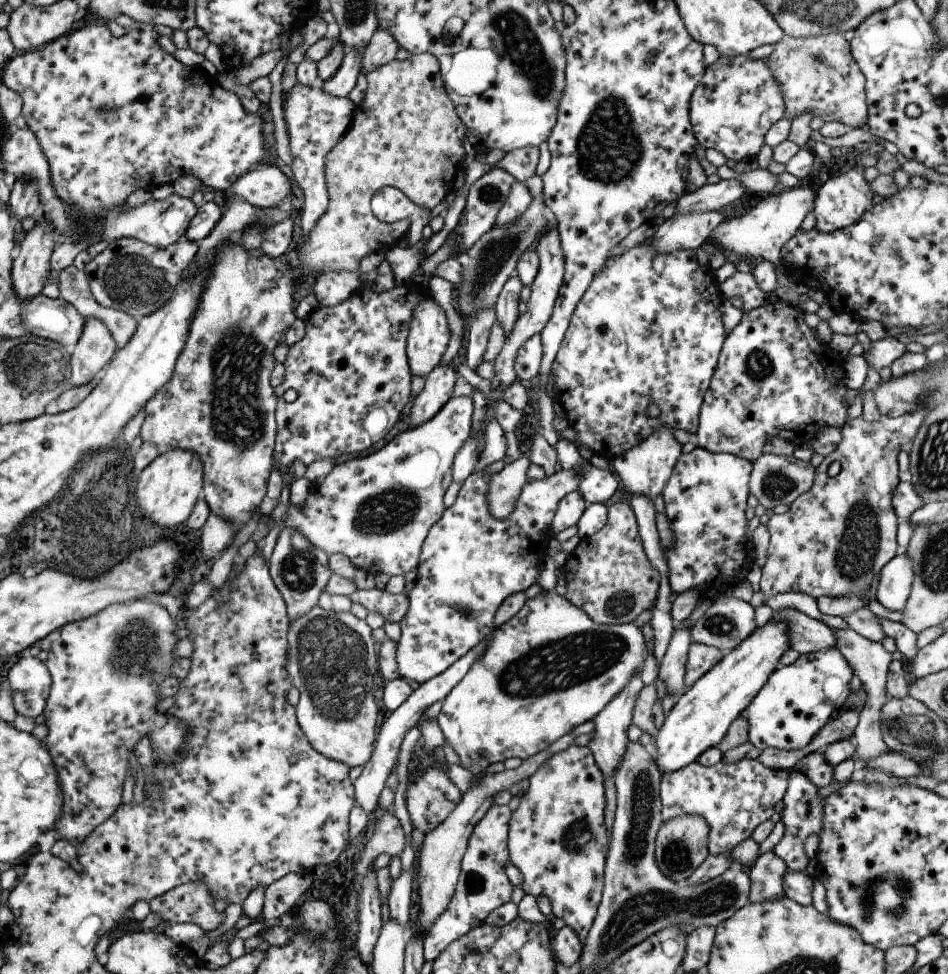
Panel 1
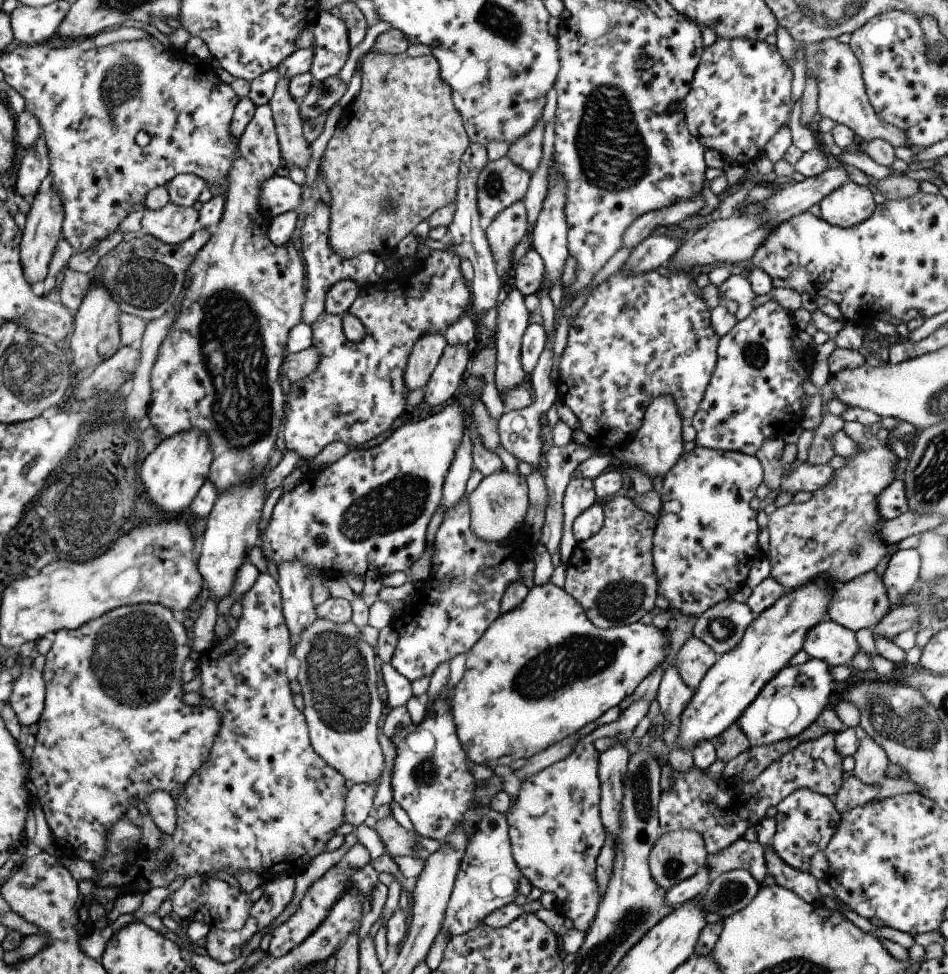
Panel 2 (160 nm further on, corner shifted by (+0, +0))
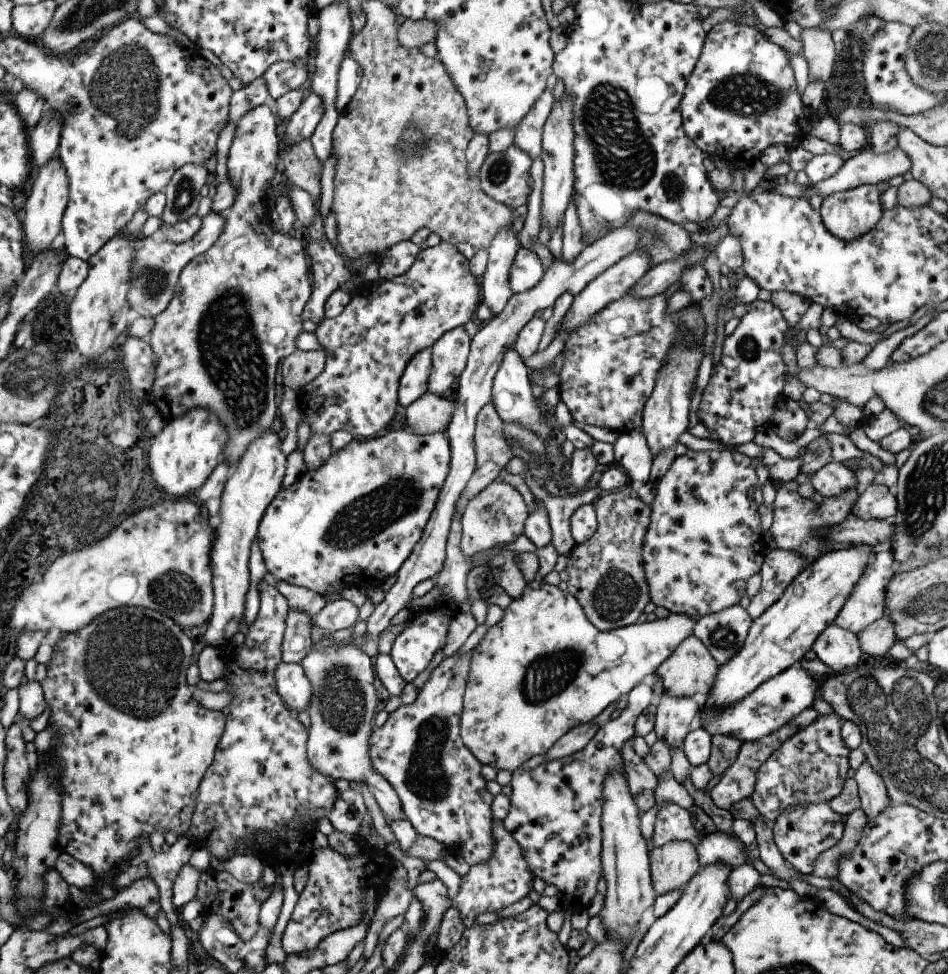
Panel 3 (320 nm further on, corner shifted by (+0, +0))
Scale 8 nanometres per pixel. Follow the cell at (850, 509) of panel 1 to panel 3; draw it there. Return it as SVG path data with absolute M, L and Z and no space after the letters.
M788 481L783 483L781 488L777 488L775 500L771 505L772 522L769 531L775 542L775 549L795 552L801 558L805 558L805 562L808 564L808 562L813 562L816 557L830 549L830 545L825 542L825 538L816 536L815 531L843 522L850 514L851 506L857 502L861 487L853 486L845 492L841 492L839 496L823 497L819 504L815 504L811 499L801 498L797 494L796 488L795 481Z

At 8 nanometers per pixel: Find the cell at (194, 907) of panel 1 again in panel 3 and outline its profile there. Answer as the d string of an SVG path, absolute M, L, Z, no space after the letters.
M210 867L199 874L197 878L197 889L195 890L195 900L198 900L203 908L202 916L211 916L211 914L219 914L223 916L223 920L227 920L231 924L236 936L240 940L247 942L257 926L258 913L261 907L261 902L271 894L273 885L265 886L262 880L259 879L255 884L243 884L239 880L235 880L229 872L225 870L217 872Z

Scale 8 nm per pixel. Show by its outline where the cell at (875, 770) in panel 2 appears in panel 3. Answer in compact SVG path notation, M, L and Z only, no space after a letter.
M867 760L855 770L853 778L858 790L860 809L865 812L867 820L871 820L890 804L883 780Z

